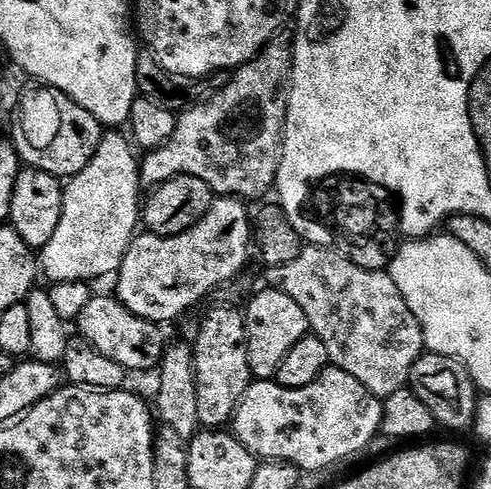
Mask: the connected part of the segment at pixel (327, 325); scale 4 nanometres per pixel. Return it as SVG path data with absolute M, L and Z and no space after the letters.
M301 246L298 257L294 257L294 261L290 261L281 267L271 268L267 272L267 282L271 286L280 288L282 293L286 293L286 297L291 297L302 308L302 313L306 313L306 321L308 322L311 334L316 335L318 341L322 341L322 345L326 345L326 353L328 354L328 361L331 366L350 373L350 377L362 381L362 385L366 385L366 389L370 389L370 393L374 393L382 401L386 400L390 397L390 393L398 393L407 388L410 369L414 369L414 361L418 361L418 357L425 354L426 348L424 346L424 330L422 329L422 325L418 321L418 317L414 317L414 313L410 313L410 305L406 305L406 297L402 297L402 293L398 293L398 285L393 281L391 274L387 270L371 271L370 269L362 269L362 265L354 265L354 261L350 261L348 256L339 250L333 249L331 251L330 248L324 246Z

